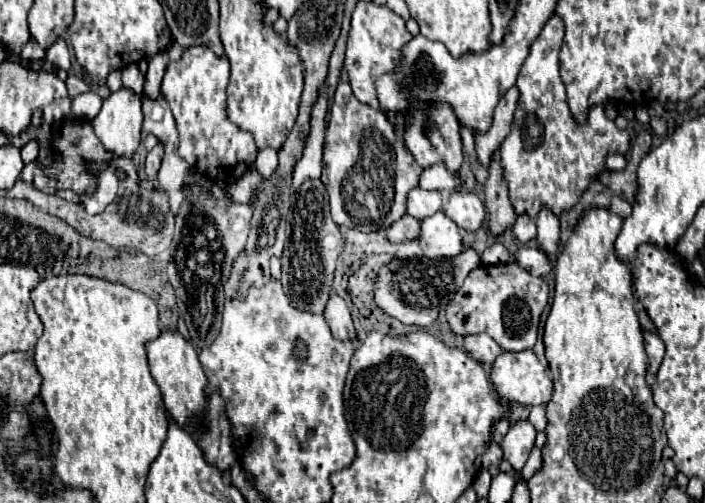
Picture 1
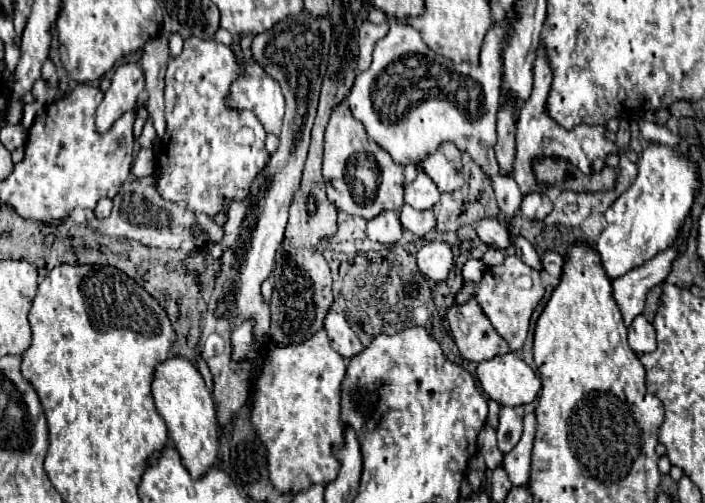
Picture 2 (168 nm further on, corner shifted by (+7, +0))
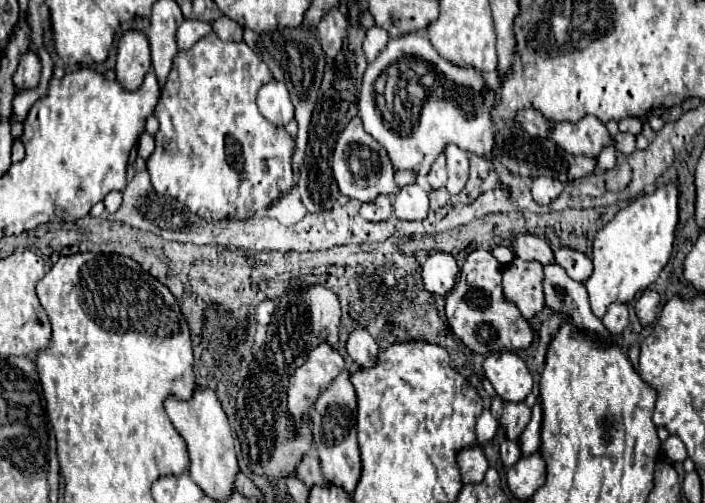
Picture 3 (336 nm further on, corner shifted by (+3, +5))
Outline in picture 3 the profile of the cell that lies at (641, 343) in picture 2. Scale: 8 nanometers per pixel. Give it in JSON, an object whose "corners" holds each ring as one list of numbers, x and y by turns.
{"corners":[[645,289,641,293,641,297,635,301,635,313,641,321,641,325,649,325,657,319,657,313,659,313,659,305,661,305,661,297,657,291,653,289]]}

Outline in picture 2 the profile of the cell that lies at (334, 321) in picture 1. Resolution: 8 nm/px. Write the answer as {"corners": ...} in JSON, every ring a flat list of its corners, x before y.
{"corners":[[333,308,327,312,325,330,329,334,329,342,331,342,333,350,339,352,343,358,349,360,349,358,353,358,355,354,359,354,363,350,363,344,359,342,357,334,347,324,345,316,339,314,339,312,335,312]]}

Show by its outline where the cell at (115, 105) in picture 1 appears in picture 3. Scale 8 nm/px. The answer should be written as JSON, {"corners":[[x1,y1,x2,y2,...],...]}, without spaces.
{"corners":[[127,31,117,45,117,81,125,89,139,89,145,73,151,69,151,51,145,33]]}

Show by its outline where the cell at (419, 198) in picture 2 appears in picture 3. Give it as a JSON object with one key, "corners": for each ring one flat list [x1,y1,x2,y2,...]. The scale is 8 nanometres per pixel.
{"corners":[[441,153,441,155,439,155,439,157,435,159,435,163,433,163,433,167,431,167,431,171,429,171,427,179,429,179,429,185,431,185,433,189,445,187,445,183,447,183,447,167,445,167,445,153]]}

